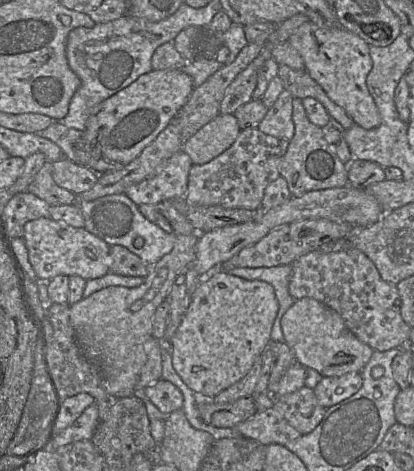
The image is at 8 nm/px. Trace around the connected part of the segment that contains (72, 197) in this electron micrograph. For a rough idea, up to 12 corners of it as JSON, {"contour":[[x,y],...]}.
{"contour":[[45,162],[26,192],[50,206],[76,203],[77,195],[59,187],[53,163]]}

